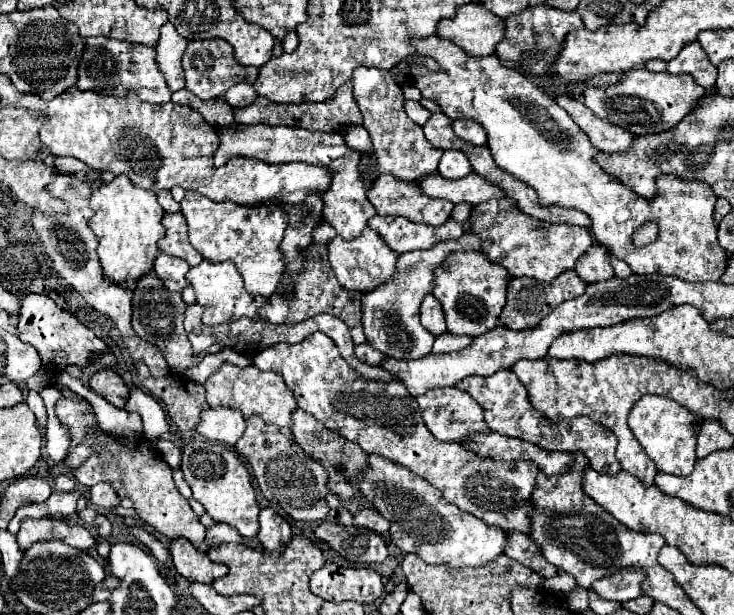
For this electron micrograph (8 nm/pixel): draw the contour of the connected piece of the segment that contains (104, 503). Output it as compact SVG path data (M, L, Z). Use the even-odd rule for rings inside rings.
M107 482L95 484L95 486L89 490L89 494L91 494L89 500L91 500L95 506L99 506L99 508L111 510L111 508L119 506L119 496L117 496L115 490L111 488L111 484L107 484Z

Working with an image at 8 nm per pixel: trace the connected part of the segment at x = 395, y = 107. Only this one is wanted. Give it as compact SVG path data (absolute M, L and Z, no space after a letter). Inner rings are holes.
M359 66L353 72L353 96L363 114L363 126L371 134L379 174L389 172L399 180L413 182L423 174L431 174L437 170L437 162L443 156L443 152L431 146L423 134L423 128L405 114L405 98L401 86L387 70Z

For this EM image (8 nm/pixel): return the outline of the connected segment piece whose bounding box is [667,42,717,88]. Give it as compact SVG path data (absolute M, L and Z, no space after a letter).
M699 42L687 44L677 54L677 58L669 60L667 72L671 72L671 74L691 74L695 78L695 82L703 88L713 88L715 78L717 78L717 68L709 62L709 58L703 52Z

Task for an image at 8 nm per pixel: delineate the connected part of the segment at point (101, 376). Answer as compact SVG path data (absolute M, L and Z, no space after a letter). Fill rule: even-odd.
M103 368L103 370L95 372L89 380L89 388L93 392L97 392L99 396L103 396L105 400L109 400L117 408L125 408L125 404L127 404L129 390L127 390L123 378L111 368Z

